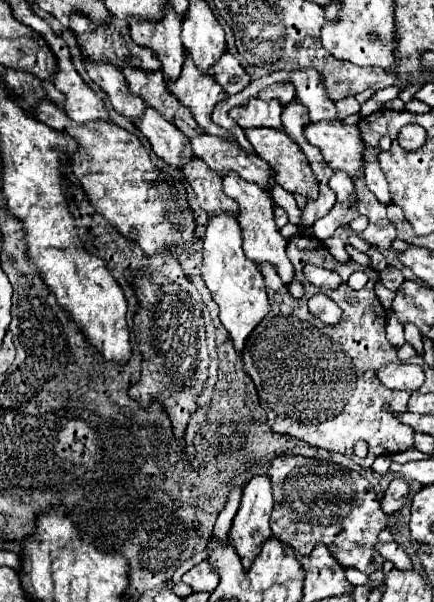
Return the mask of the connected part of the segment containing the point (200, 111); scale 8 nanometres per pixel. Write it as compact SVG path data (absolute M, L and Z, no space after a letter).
M186 55L182 75L178 77L176 83L168 85L168 91L192 111L196 123L208 133L208 135L218 135L220 139L234 141L234 135L222 127L218 127L212 121L212 109L216 103L224 101L226 95L218 83L214 83L214 77L208 73L200 73L194 67L194 61L190 55Z

